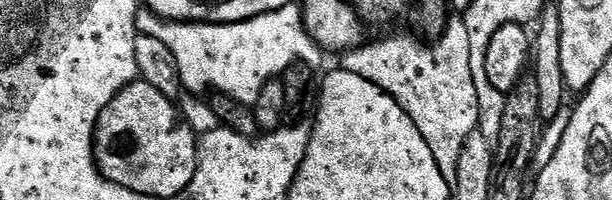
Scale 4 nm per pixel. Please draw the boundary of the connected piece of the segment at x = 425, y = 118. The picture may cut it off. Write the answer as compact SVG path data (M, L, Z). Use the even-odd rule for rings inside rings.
M462 18L447 23L441 36L429 48L410 36L394 36L379 44L367 43L364 52L351 57L350 72L368 78L384 90L416 122L416 130L424 134L430 150L446 181L456 178L456 164L468 134L477 131L478 95L471 71L471 44ZM367 52L367 54L364 54Z

